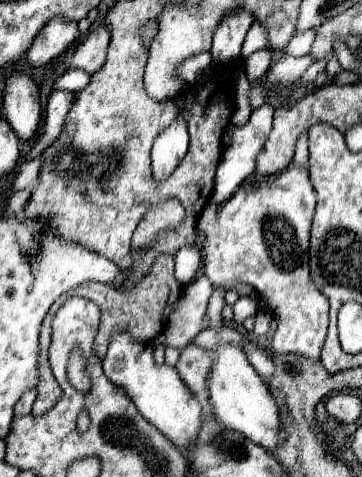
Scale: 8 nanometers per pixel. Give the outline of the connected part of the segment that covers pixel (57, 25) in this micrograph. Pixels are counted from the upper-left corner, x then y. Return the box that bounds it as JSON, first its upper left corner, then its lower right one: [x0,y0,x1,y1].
[28,19,80,67]

